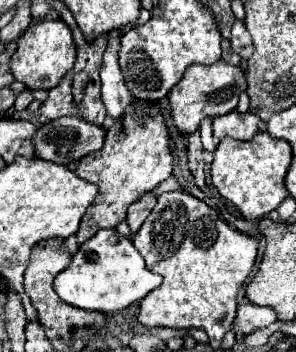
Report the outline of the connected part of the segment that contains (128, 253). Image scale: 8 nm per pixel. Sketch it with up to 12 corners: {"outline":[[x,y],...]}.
{"outline":[[108,228],[78,248],[54,290],[114,314],[162,276]]}

